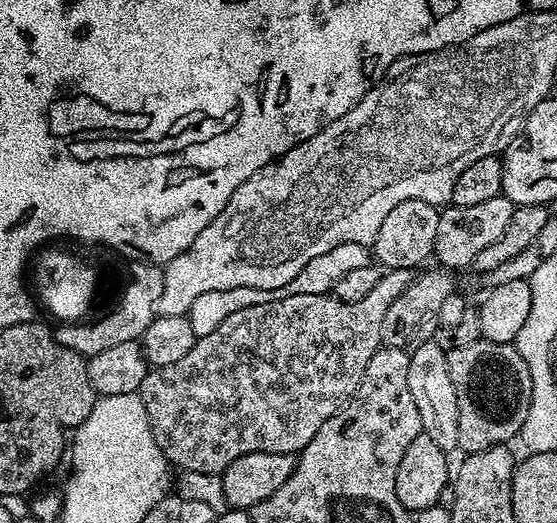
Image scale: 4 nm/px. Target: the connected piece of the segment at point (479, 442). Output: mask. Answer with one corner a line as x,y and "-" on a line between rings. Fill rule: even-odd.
482,340
475,344
467,344
467,348
455,348
448,351
448,355
447,368
451,372
451,384
455,384
455,396
459,400
459,436
457,437
457,445
460,453
462,455
474,454
475,452
483,452
492,446
512,443
512,438
516,439
521,433
521,426
527,420
527,412
531,404
531,372
527,372
527,364
519,356
516,345
507,342
487,342

